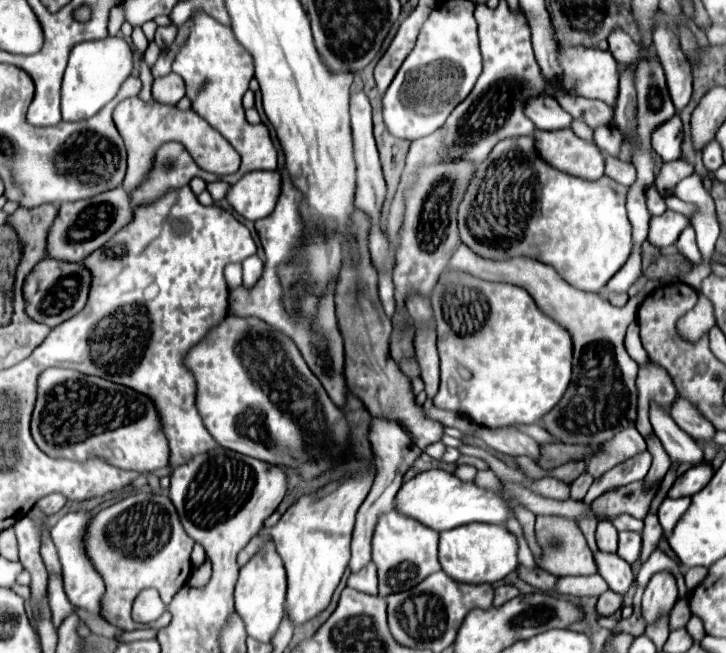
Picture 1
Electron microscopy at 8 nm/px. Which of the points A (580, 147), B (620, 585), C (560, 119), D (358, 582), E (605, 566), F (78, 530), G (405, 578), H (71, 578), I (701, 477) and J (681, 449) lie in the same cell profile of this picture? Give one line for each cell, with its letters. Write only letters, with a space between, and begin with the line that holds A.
A
B E
C
D
F H
G
I
J

